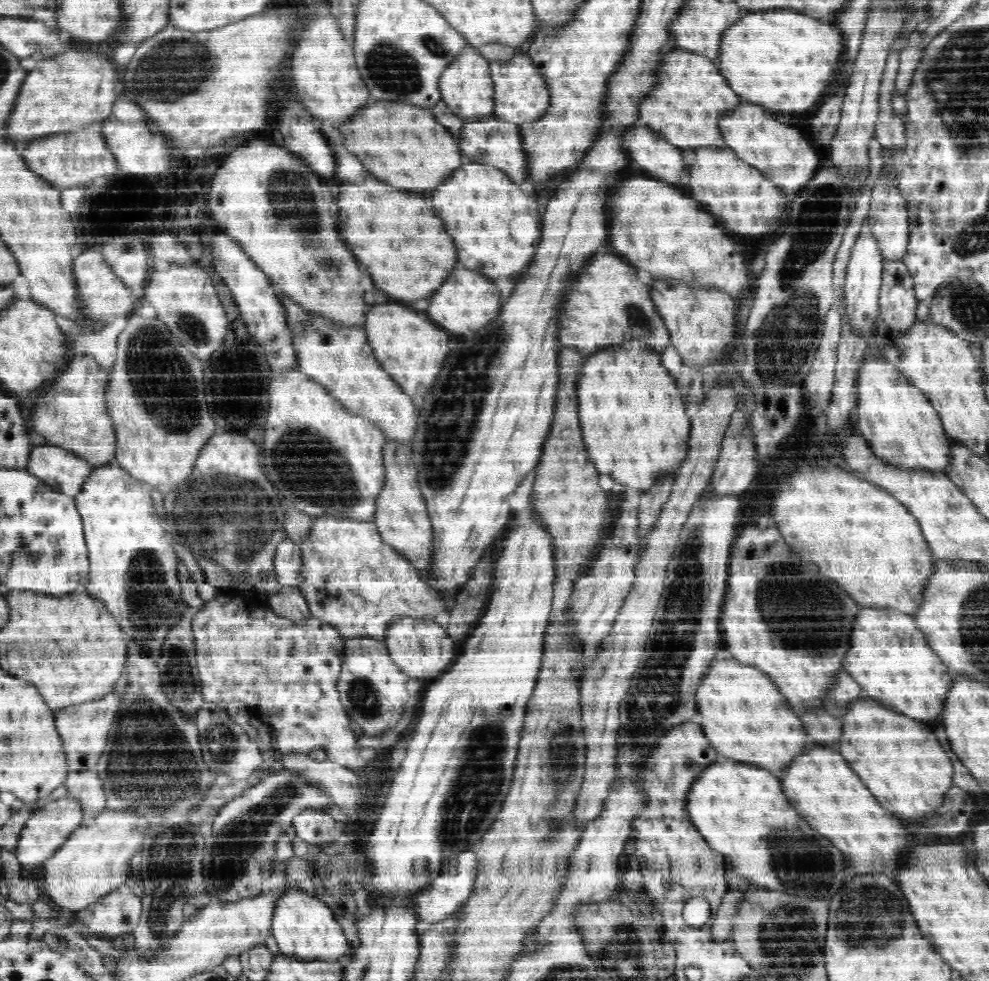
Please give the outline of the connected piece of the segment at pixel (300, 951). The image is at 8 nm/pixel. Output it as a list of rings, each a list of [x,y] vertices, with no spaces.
[[[304,890],[288,891],[279,900],[272,921],[271,936],[277,941],[280,954],[302,961],[338,963],[340,958],[350,956],[354,950],[344,937],[342,926],[336,920],[332,908]]]

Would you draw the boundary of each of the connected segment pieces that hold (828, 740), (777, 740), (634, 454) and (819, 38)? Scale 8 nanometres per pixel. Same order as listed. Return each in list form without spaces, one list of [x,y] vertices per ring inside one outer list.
[[[826,710],[817,713],[806,713],[802,716],[804,726],[810,734],[812,744],[824,746],[824,748],[836,748],[842,738],[844,720],[838,720],[830,716]]]
[[[716,662],[712,665],[712,670],[708,671],[708,676],[698,691],[700,714],[704,718],[704,732],[720,754],[740,762],[768,768],[770,772],[776,772],[776,776],[784,776],[786,768],[790,768],[792,762],[804,754],[804,744],[806,752],[812,750],[812,746],[806,742],[808,736],[804,734],[800,716],[790,710],[790,704],[786,704],[784,698],[783,692],[776,686],[772,677],[759,668],[739,662]]]
[[[636,341],[624,343],[622,347],[599,350],[597,353],[588,356],[588,360],[584,363],[583,371],[581,372],[579,384],[579,415],[583,439],[590,460],[596,464],[596,468],[598,468],[600,474],[608,474],[608,476],[612,476],[616,482],[620,482],[620,484],[624,484],[624,486],[631,486],[641,492],[642,490],[644,490],[644,492],[649,491],[656,483],[660,483],[666,479],[674,480],[674,478],[676,478],[679,473],[679,468],[682,466],[682,463],[687,460],[689,455],[692,420],[688,418],[687,404],[685,403],[683,395],[679,392],[674,377],[663,367],[658,353],[650,351],[644,344]]]
[[[758,12],[748,14],[740,24],[732,26],[732,30],[724,36],[722,54],[718,58],[720,72],[728,76],[732,88],[744,98],[754,104],[762,104],[770,110],[780,112],[808,112],[816,108],[834,86],[840,82],[840,66],[844,60],[844,34],[838,26],[820,22],[812,16],[800,12]]]

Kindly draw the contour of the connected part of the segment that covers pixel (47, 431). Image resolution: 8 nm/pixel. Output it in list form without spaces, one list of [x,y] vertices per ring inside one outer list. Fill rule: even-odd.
[[[72,351],[66,370],[63,370],[56,378],[50,390],[38,393],[32,401],[35,402],[35,409],[32,415],[32,430],[42,434],[50,445],[60,445],[78,456],[84,457],[95,468],[108,465],[115,460],[117,447],[117,434],[114,421],[108,412],[107,396],[110,390],[111,371],[104,367],[90,356],[88,352]]]

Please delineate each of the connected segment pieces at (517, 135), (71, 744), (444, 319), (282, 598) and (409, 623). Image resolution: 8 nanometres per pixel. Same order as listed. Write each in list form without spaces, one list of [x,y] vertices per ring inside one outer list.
[[[496,116],[484,120],[465,123],[461,136],[458,138],[461,151],[478,164],[489,164],[508,173],[508,176],[516,184],[529,187],[531,176],[529,175],[531,164],[521,125],[505,121]]]
[[[113,692],[101,696],[98,700],[91,700],[88,704],[75,704],[74,708],[66,708],[62,712],[58,712],[56,716],[56,726],[66,753],[68,753],[68,765],[70,765],[70,772],[92,771],[104,758],[104,752],[108,748],[110,736],[112,734],[112,727],[115,723],[117,712],[120,705],[126,698],[124,692]]]
[[[456,270],[440,288],[440,292],[436,292],[426,312],[430,321],[456,335],[468,334],[468,330],[478,330],[494,320],[499,320],[502,311],[502,296],[495,282],[490,282],[488,278],[472,270]]]
[[[282,586],[278,593],[268,596],[268,607],[278,616],[294,622],[306,622],[312,618],[305,596],[296,587]]]
[[[402,619],[388,627],[384,641],[389,655],[410,678],[440,676],[456,660],[456,640],[450,638],[445,624],[436,624],[436,622],[444,622],[444,620]]]

